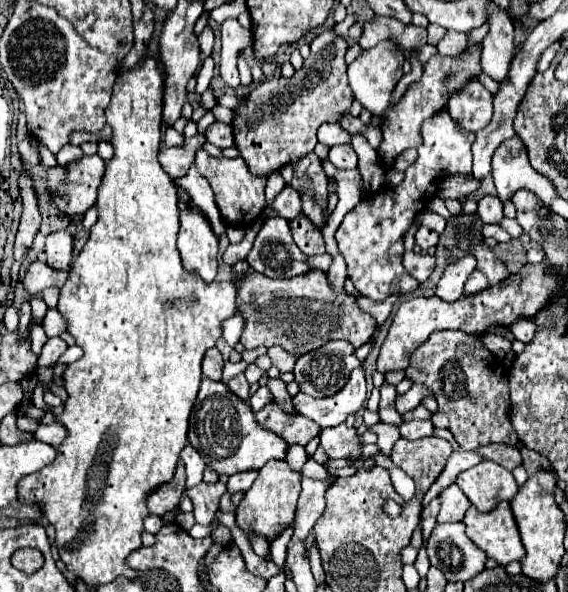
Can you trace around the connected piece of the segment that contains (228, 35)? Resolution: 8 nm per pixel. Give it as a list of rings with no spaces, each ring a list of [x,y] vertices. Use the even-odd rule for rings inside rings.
[[[229,18],[221,24],[221,62],[219,72],[227,86],[237,88],[239,86],[239,72],[237,72],[237,56],[239,50],[249,48],[253,44],[253,32],[245,30],[237,18]]]

